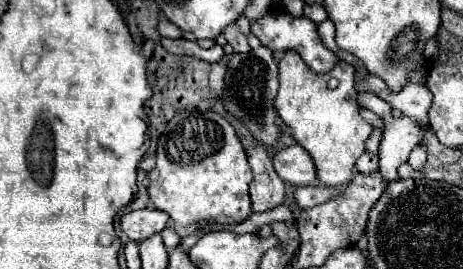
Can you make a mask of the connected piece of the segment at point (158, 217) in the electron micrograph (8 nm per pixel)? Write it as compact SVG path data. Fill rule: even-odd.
M152 208L128 212L120 220L122 230L134 242L142 242L148 236L162 232L166 228L166 224L168 224L168 214L162 212L162 210L152 210Z

